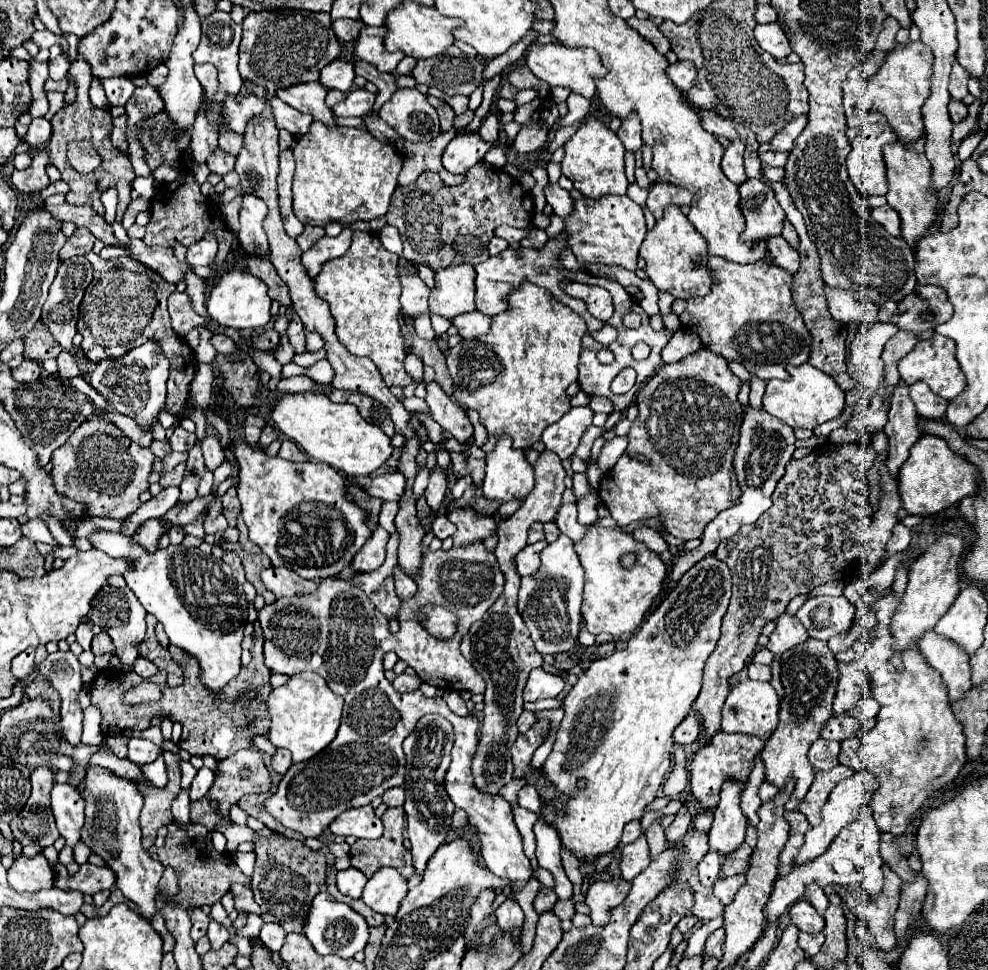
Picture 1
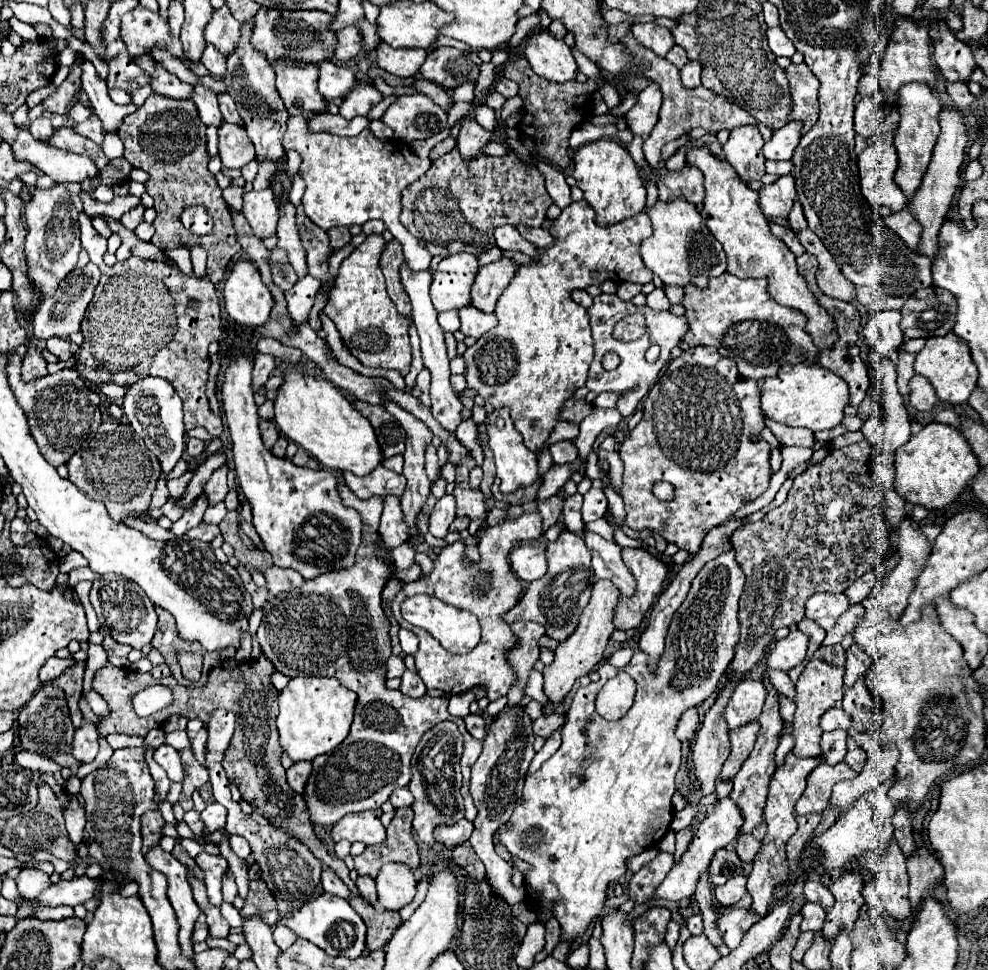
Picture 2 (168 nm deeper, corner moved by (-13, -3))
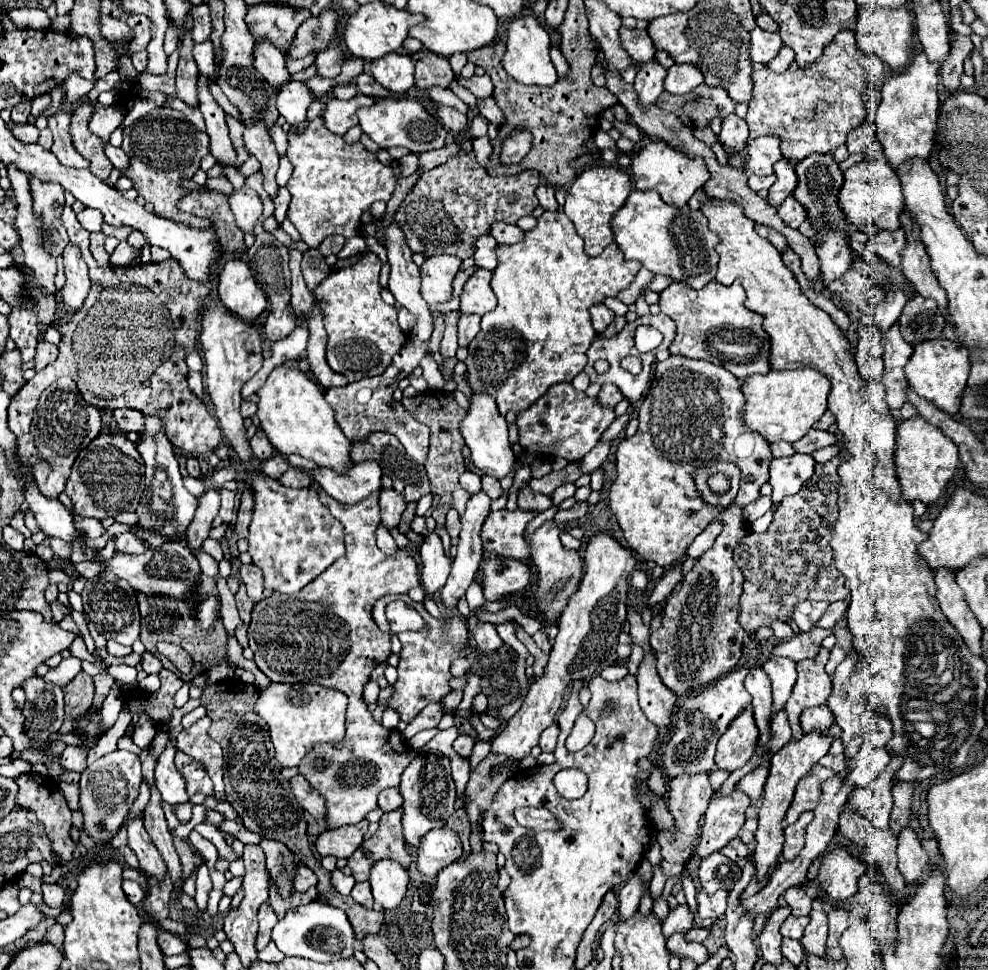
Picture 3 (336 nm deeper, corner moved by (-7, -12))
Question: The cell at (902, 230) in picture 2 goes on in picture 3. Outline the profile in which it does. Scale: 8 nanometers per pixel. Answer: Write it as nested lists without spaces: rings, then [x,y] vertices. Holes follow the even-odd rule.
[[[903,229],[897,231],[879,231],[875,237],[871,237],[873,253],[887,263],[889,267],[899,267],[899,251],[903,247]]]

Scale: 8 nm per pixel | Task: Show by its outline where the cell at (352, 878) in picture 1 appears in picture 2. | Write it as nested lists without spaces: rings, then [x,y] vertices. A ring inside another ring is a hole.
[[[359,876],[357,878],[357,890],[359,890],[359,894],[361,894],[361,898],[365,900],[365,902],[375,902],[377,900],[377,892],[375,892],[375,880],[371,878],[371,876]]]

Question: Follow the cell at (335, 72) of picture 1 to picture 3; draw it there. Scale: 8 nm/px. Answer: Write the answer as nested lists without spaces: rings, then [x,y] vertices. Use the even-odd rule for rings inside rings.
[[[291,81],[277,93],[277,111],[287,119],[291,127],[303,123],[307,107],[313,103],[313,95],[301,81]]]

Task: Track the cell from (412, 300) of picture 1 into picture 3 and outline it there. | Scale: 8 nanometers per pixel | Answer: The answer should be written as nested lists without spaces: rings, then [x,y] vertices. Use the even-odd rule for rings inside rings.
[[[321,119],[311,121],[303,133],[289,133],[287,157],[293,163],[293,175],[287,183],[291,193],[287,217],[309,247],[319,247],[325,237],[335,233],[347,239],[357,235],[361,215],[375,201],[389,201],[395,189],[391,167],[381,165],[375,153],[365,151],[361,143],[349,145],[343,137],[327,131]]]

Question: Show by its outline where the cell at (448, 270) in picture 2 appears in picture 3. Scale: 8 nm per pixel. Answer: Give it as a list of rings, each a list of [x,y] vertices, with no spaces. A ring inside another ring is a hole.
[[[453,255],[425,257],[421,271],[421,297],[429,303],[445,303],[451,299],[451,283],[459,271],[461,259]]]

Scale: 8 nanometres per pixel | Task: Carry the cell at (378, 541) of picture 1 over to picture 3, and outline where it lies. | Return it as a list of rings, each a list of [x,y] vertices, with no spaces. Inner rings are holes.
[[[381,489],[379,505],[381,505],[381,523],[387,529],[397,527],[401,513],[405,511],[405,505],[407,505],[403,495],[399,495],[395,489]]]

